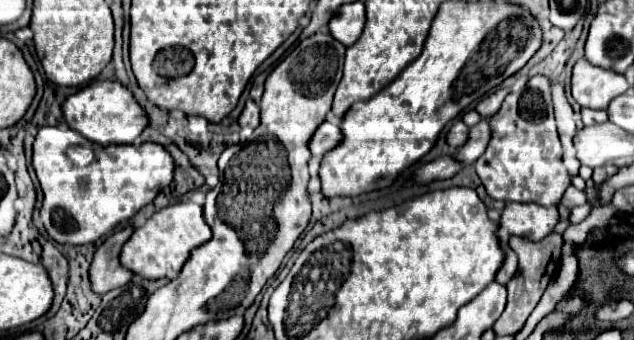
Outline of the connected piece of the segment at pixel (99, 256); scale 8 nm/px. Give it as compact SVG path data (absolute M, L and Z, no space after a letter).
M131 229L115 231L95 251L95 257L89 269L89 281L97 295L105 295L107 291L123 287L133 279L133 273L121 267L119 263L119 251L129 237L131 237Z

